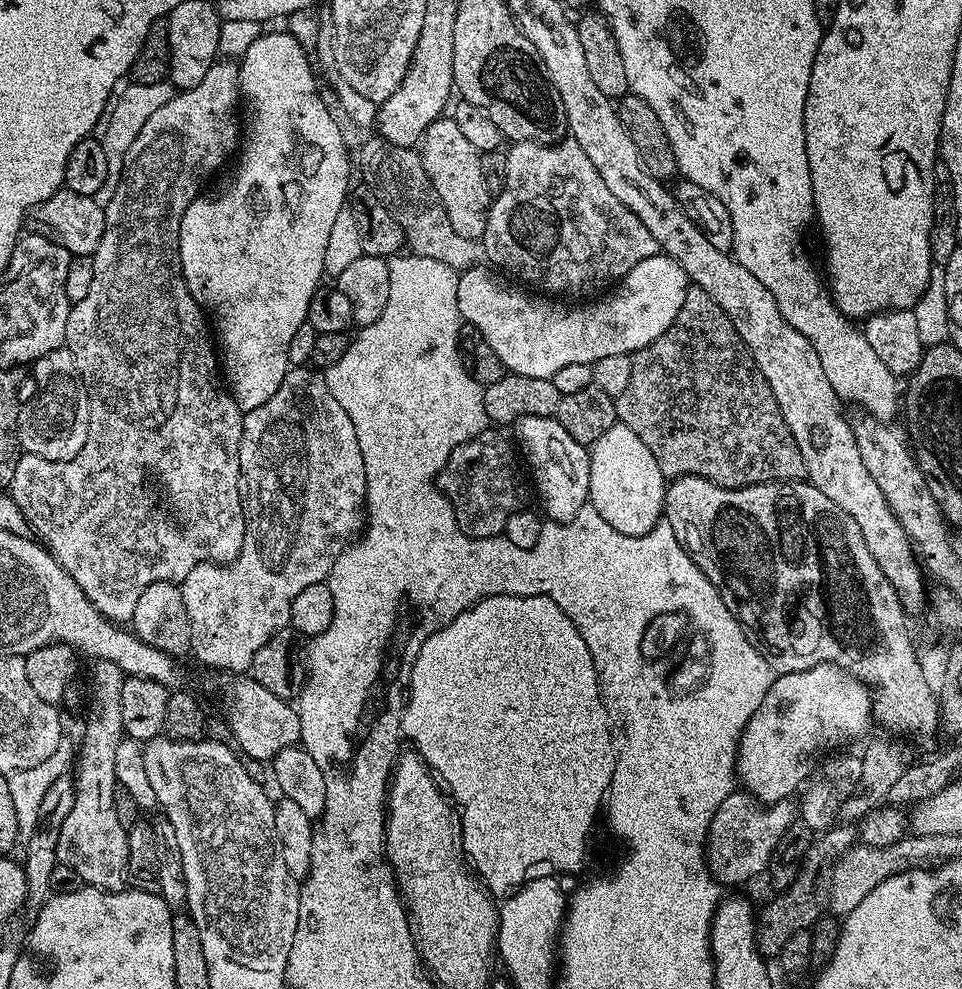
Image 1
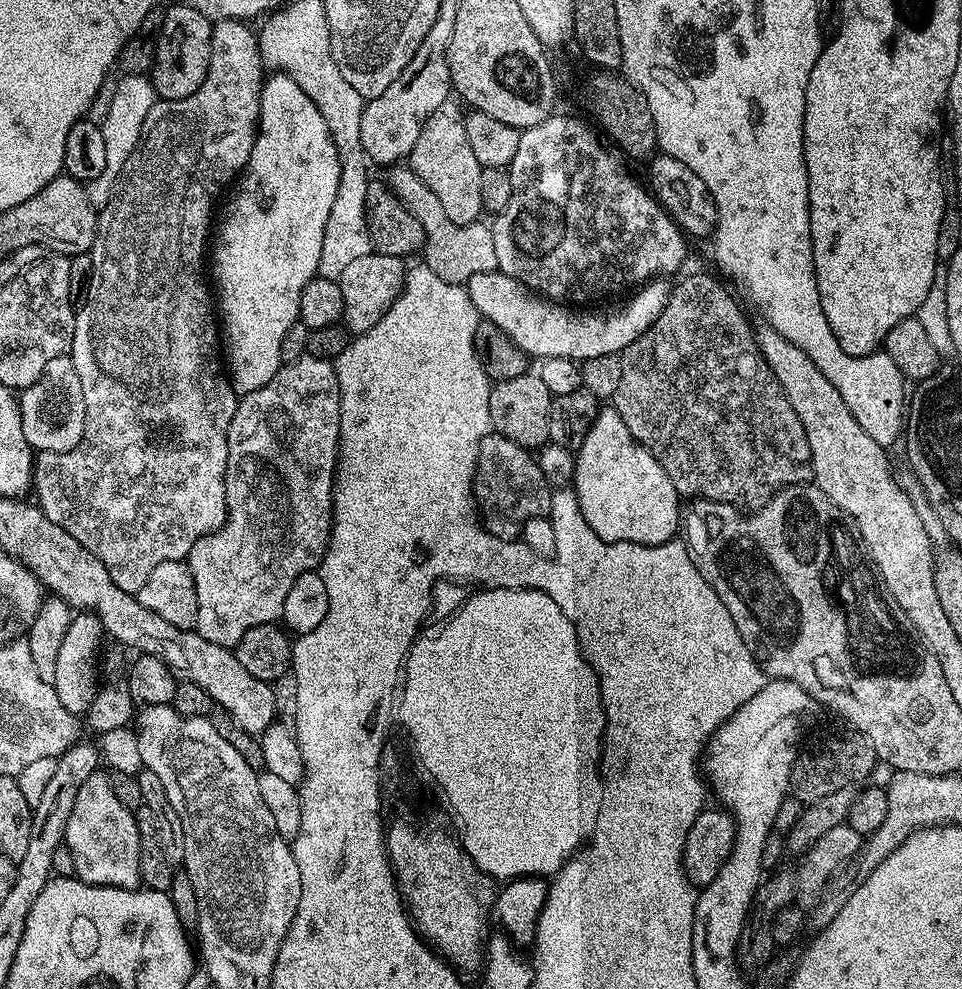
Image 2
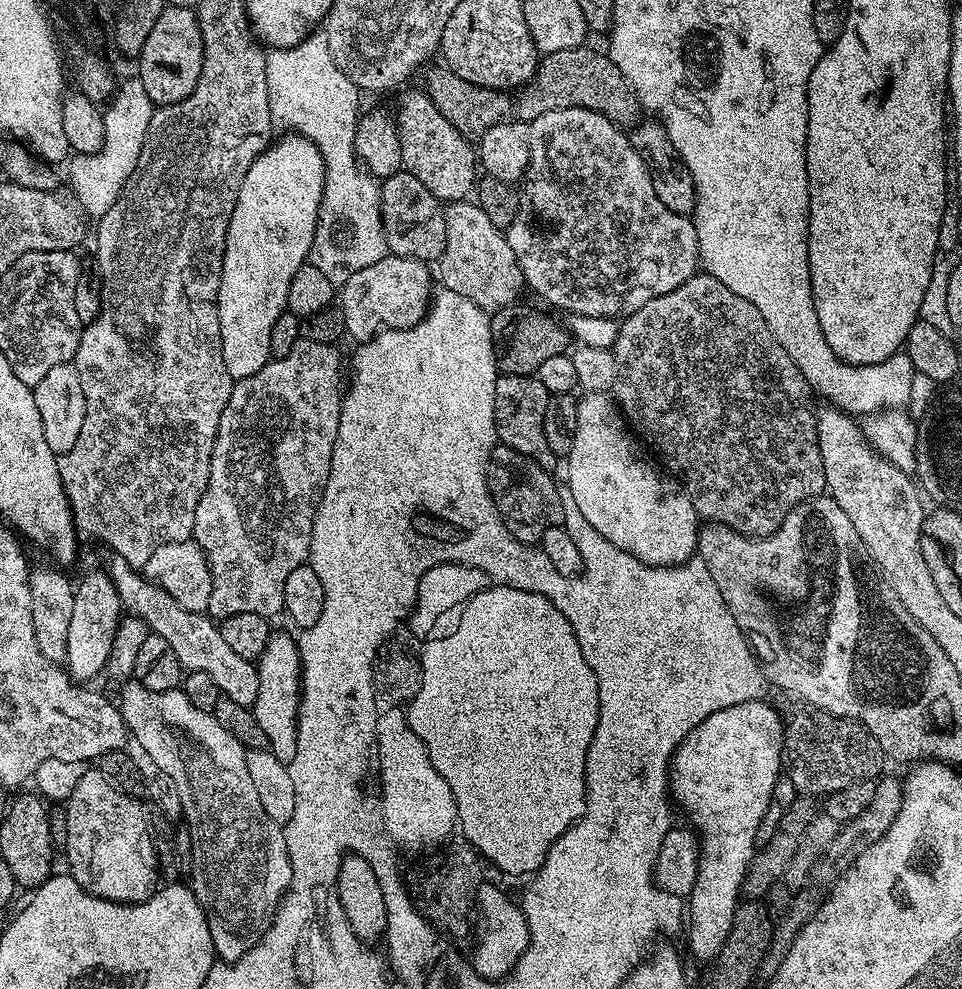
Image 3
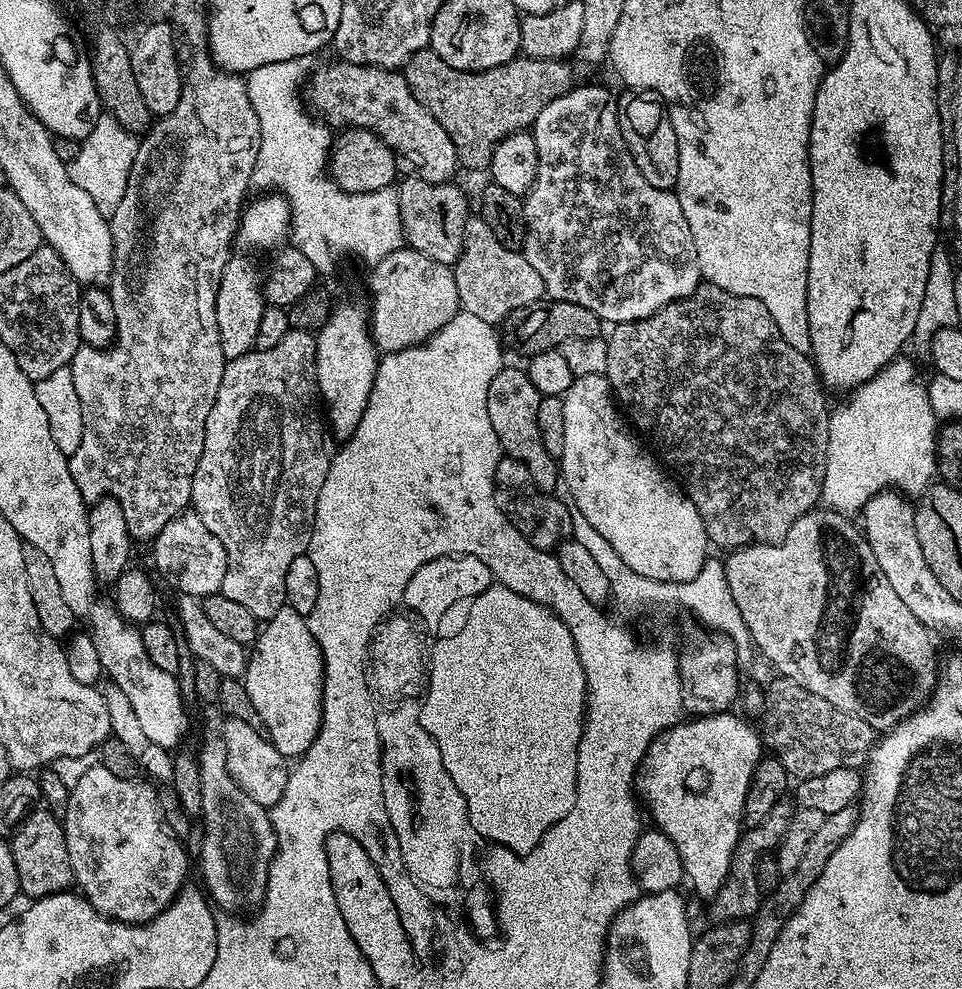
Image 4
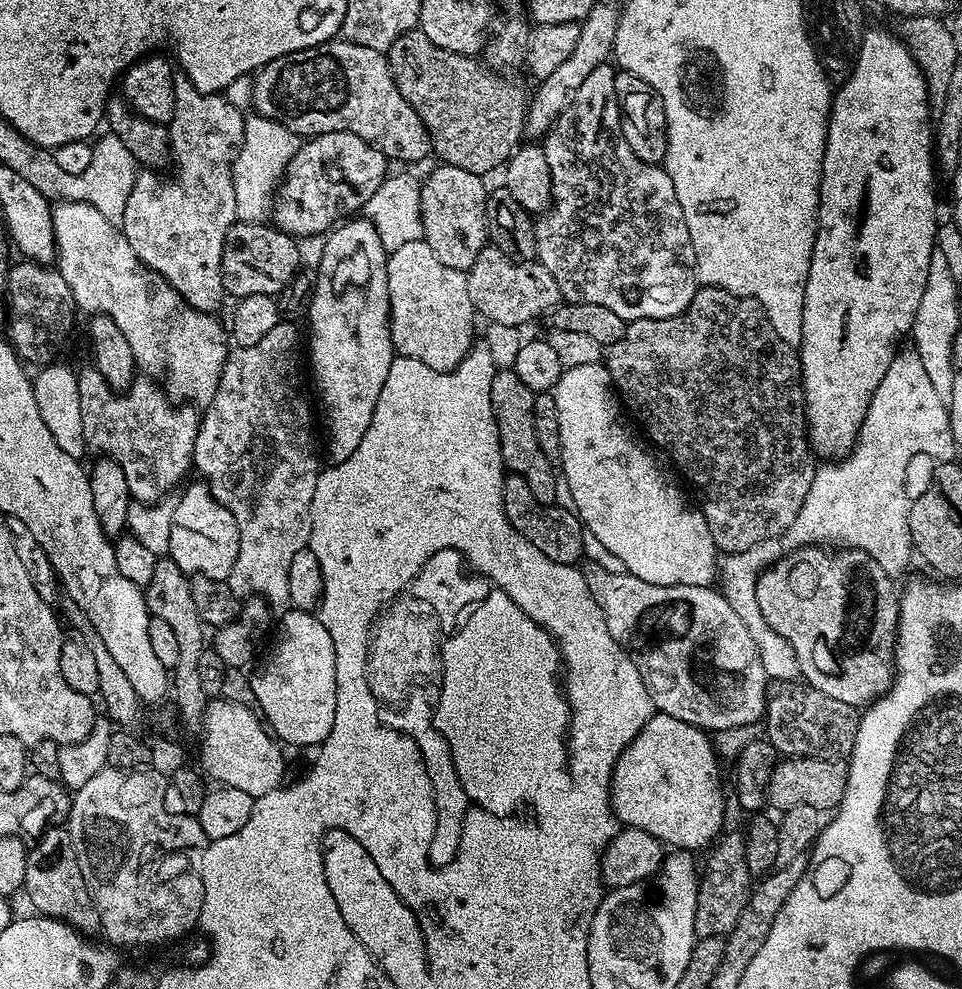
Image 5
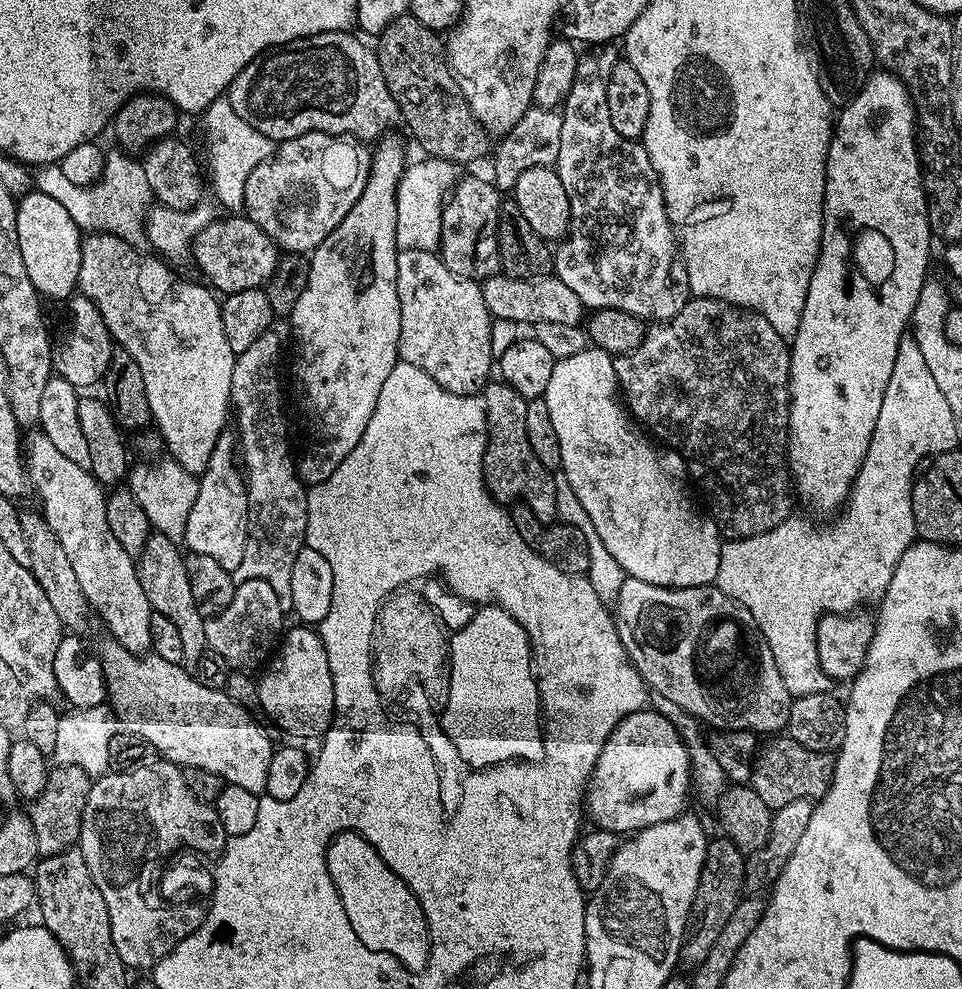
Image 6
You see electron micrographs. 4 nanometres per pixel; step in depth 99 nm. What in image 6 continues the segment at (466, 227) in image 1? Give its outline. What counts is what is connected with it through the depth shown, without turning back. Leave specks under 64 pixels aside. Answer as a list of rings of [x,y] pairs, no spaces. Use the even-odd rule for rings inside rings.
[[[351,31],[343,32],[323,32],[322,34],[314,34],[307,36],[301,40],[292,40],[288,44],[282,44],[273,47],[267,52],[261,52],[258,58],[254,58],[247,64],[238,74],[238,78],[234,78],[232,85],[228,87],[227,97],[230,106],[234,106],[234,114],[238,114],[238,118],[242,118],[242,122],[250,122],[250,126],[254,126],[254,130],[258,130],[258,134],[266,134],[266,138],[270,138],[274,142],[283,142],[290,138],[298,138],[302,134],[310,134],[311,132],[325,132],[331,136],[355,136],[361,142],[376,142],[381,139],[389,131],[388,128],[392,123],[400,120],[400,111],[394,102],[394,98],[390,94],[390,90],[386,86],[386,82],[382,78],[382,66],[378,66],[378,58],[375,51],[371,47],[368,48],[359,40],[359,35],[351,36]]]

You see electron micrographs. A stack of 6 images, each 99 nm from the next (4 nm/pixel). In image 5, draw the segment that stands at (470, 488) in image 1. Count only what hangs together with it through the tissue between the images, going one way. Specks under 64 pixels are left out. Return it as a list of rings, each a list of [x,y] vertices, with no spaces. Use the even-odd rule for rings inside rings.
[[[515,474],[504,477],[502,502],[504,516],[510,522],[510,526],[514,526],[514,530],[518,530],[530,543],[538,546],[538,550],[542,550],[546,558],[554,558],[554,562],[563,564],[576,564],[585,555],[584,533],[586,529],[575,511],[556,504],[538,502],[538,498],[534,498],[534,490],[530,490],[528,481]]]

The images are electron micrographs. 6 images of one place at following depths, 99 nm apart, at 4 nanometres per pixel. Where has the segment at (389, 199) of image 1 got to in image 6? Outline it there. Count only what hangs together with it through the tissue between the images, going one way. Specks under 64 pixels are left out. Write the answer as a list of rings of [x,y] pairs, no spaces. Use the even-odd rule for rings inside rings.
[[[503,274],[488,277],[482,284],[482,298],[488,313],[497,321],[513,320],[516,324],[534,326],[538,322],[563,322],[565,326],[580,324],[586,309],[578,294],[566,286],[555,274],[534,278],[510,278]]]

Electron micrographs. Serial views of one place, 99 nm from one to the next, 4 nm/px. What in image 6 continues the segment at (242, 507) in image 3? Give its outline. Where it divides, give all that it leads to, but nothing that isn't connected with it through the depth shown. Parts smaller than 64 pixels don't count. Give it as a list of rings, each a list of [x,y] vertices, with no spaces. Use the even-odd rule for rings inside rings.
[[[275,331],[264,332],[247,350],[242,350],[234,362],[234,378],[230,382],[231,407],[234,409],[235,431],[238,433],[238,456],[248,486],[248,537],[242,562],[231,572],[237,584],[248,579],[261,579],[270,584],[278,596],[285,614],[292,612],[290,602],[290,574],[294,570],[294,558],[298,550],[306,547],[306,510],[308,493],[298,471],[298,460],[292,456],[292,440],[288,437],[288,420],[284,417],[284,400],[280,397],[280,340]]]

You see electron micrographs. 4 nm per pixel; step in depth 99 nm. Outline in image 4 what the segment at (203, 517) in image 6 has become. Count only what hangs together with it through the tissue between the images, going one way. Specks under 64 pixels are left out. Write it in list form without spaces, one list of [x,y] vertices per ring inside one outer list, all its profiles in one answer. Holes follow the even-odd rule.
[[[185,510],[174,517],[151,541],[152,560],[156,568],[177,588],[177,593],[203,598],[215,596],[226,578],[226,550],[210,530],[206,530],[202,518]]]

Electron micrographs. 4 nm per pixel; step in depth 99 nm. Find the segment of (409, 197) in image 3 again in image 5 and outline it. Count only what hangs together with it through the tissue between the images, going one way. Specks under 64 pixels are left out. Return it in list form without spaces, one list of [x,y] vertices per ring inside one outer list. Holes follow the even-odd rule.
[[[443,162],[437,165],[420,184],[422,239],[428,243],[434,258],[438,258],[442,266],[467,270],[474,266],[478,254],[489,243],[486,218],[489,189],[484,188],[485,181],[470,174],[470,170],[458,170],[458,166]]]

